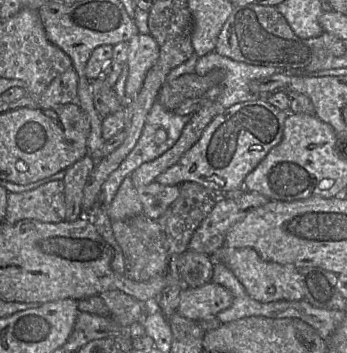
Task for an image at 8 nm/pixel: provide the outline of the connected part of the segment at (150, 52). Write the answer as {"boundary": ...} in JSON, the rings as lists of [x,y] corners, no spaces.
{"boundary":[[[136,34],[129,40],[126,97],[131,100],[139,93],[147,72],[158,60],[160,49],[155,39],[148,34]]]}

